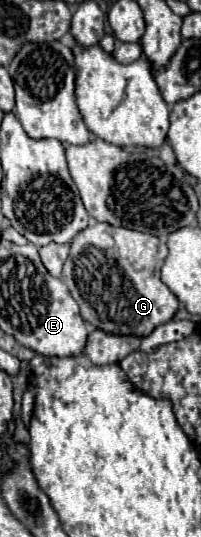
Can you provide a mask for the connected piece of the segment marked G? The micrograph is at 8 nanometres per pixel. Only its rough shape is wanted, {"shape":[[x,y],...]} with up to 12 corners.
{"shape":[[92,223],[62,281],[82,319],[148,335],[180,305],[156,235]]}

